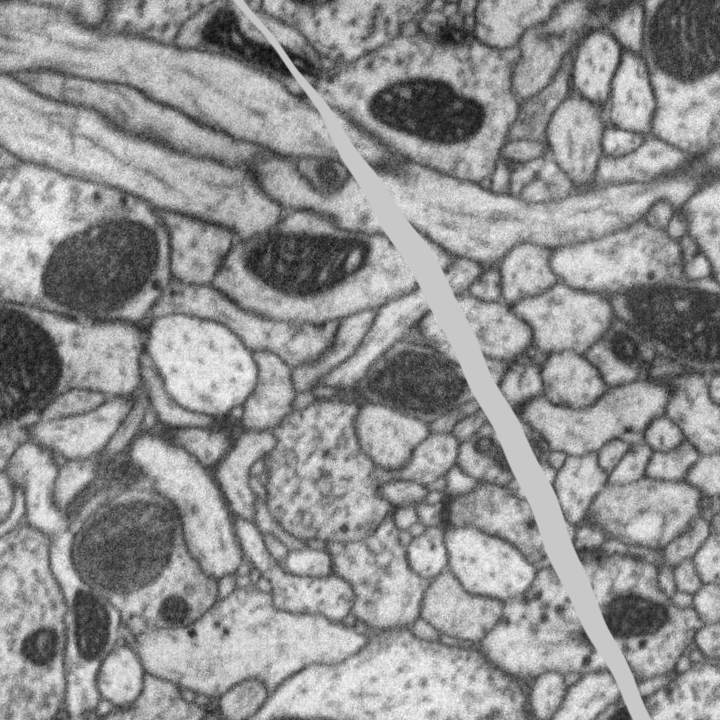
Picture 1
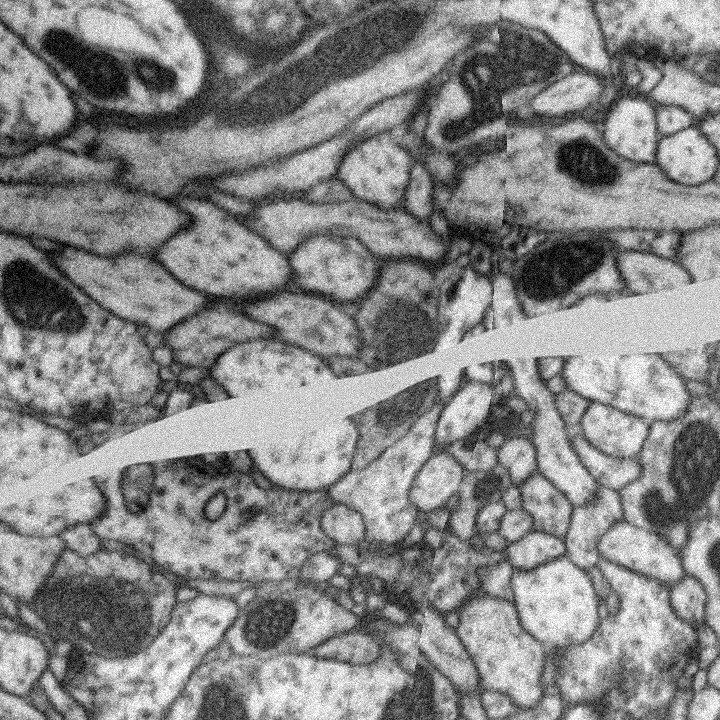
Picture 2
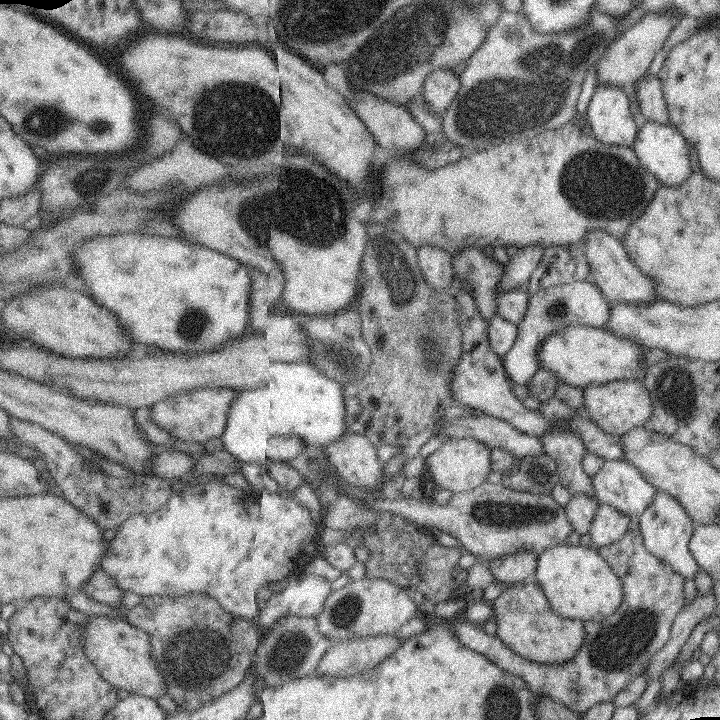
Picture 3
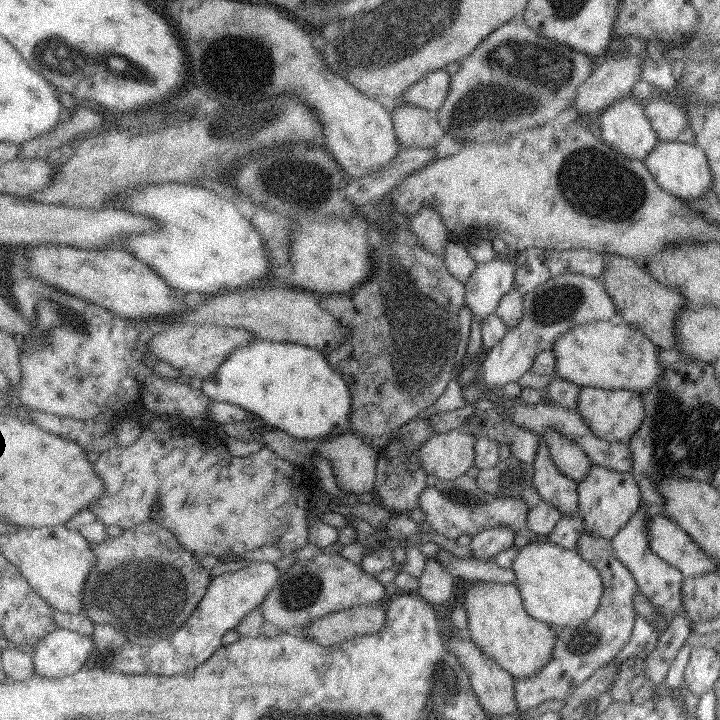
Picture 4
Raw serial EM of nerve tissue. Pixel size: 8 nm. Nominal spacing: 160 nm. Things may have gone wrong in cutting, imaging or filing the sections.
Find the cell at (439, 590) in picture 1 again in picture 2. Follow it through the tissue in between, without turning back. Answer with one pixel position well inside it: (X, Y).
(510, 659)

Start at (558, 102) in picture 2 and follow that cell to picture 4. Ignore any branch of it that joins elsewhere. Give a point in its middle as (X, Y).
(614, 79)

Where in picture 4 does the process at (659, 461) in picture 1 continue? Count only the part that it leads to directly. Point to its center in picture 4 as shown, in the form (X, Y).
(661, 582)

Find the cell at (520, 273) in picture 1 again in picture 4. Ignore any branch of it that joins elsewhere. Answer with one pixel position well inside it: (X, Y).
(551, 310)

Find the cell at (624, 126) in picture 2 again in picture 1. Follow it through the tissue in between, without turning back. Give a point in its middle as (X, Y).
(596, 60)

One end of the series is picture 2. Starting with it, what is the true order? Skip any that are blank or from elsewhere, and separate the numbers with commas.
2, 4, 3, 1

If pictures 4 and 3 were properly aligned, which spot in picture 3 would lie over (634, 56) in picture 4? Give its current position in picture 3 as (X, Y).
(627, 55)

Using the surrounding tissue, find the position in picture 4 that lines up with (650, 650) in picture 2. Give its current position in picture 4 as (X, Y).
(668, 628)

